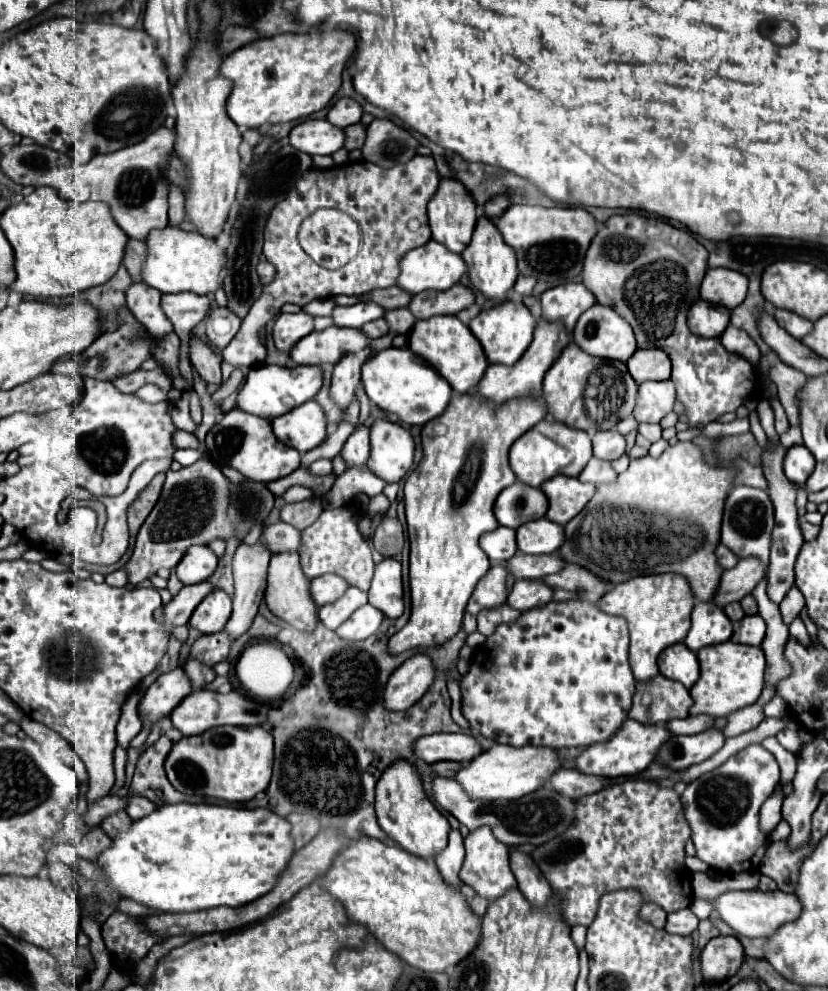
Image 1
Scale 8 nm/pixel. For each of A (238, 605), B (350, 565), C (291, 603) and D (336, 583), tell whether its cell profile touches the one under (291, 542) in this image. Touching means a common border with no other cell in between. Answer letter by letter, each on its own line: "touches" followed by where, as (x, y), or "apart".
A: touches (265, 547)
B: touches (300, 541)
C: touches (286, 551)
D: apart

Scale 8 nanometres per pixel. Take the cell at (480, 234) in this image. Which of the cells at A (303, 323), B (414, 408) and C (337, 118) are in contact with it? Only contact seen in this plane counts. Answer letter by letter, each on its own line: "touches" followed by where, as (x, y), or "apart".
A: apart
B: apart
C: apart

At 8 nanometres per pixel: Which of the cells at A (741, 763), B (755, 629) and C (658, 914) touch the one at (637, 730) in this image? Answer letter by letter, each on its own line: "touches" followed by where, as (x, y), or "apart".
A: apart
B: apart
C: apart

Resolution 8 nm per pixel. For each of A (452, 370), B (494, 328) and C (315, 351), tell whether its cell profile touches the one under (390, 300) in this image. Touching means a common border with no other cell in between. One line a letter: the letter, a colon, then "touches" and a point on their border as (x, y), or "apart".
A: apart
B: apart
C: apart

